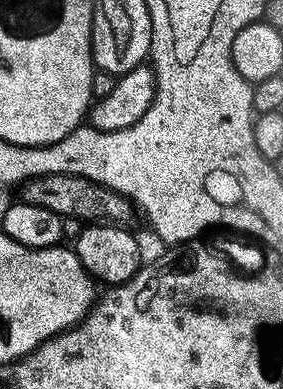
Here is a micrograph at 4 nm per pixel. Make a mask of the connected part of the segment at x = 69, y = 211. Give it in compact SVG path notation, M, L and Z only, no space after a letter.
M44 174L33 176L20 185L21 203L32 206L45 206L52 214L60 217L76 218L86 224L120 224L129 225L130 219L136 216L136 209L126 197L120 195L103 184L92 182L83 176L60 174Z

